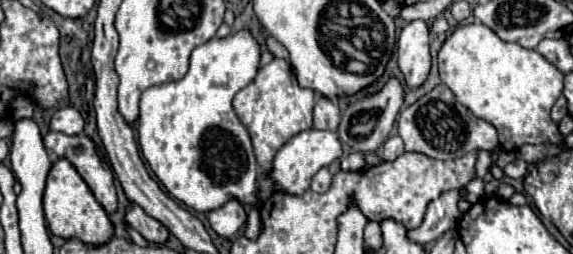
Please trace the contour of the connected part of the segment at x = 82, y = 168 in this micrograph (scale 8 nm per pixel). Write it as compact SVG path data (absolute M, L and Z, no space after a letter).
M49 131L49 135L43 137L43 143L59 159L67 159L77 169L107 213L115 211L117 195L113 187L113 173L101 163L95 151L95 143L87 135L65 135Z

